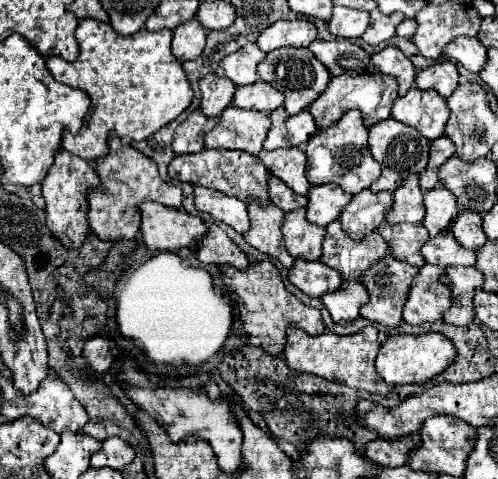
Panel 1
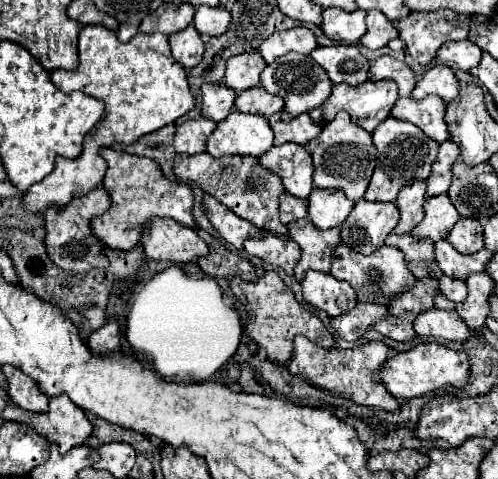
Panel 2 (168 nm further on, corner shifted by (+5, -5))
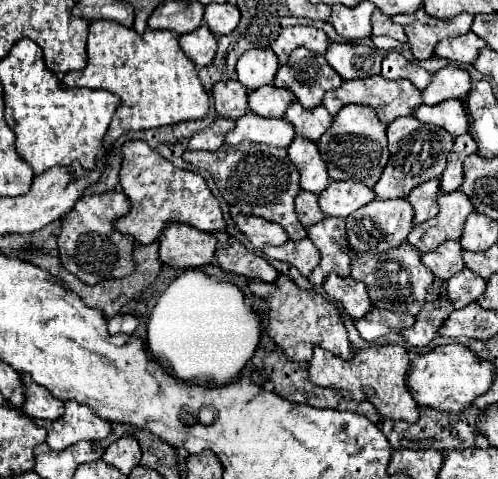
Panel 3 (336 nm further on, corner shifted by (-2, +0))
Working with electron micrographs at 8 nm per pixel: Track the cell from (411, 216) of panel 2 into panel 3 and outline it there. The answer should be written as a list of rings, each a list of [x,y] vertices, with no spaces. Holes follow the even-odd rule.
[[[429,180],[411,190],[407,200],[415,210],[415,224],[421,224],[437,214],[437,194],[439,194],[439,180]]]

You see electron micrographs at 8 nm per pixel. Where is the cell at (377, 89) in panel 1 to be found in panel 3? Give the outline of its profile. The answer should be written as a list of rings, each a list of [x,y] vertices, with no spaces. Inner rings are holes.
[[[371,76],[371,78],[365,78],[365,80],[347,80],[337,90],[329,90],[323,98],[323,106],[329,110],[331,116],[335,116],[347,104],[361,104],[361,106],[369,106],[371,110],[375,110],[377,118],[385,124],[393,122],[399,116],[409,116],[411,110],[415,106],[419,106],[421,102],[423,102],[421,92],[409,80],[403,80],[403,78],[385,80],[381,76]]]

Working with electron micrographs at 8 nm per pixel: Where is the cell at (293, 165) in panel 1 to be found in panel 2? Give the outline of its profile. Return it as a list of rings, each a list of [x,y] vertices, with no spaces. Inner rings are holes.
[[[296,143],[276,145],[260,157],[260,163],[282,177],[282,183],[290,195],[306,199],[312,193],[314,165],[306,147]]]

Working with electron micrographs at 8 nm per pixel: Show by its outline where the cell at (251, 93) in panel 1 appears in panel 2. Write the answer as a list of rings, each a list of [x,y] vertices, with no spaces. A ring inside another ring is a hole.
[[[254,87],[248,91],[242,91],[236,97],[236,111],[240,113],[254,113],[260,117],[270,117],[284,109],[284,99],[278,95],[268,93],[264,87]]]

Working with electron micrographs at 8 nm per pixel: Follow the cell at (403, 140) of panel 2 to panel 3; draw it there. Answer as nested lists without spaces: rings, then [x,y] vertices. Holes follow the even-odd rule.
[[[401,116],[393,120],[387,126],[387,138],[389,138],[389,162],[379,178],[379,182],[373,186],[373,192],[377,198],[407,198],[411,188],[415,188],[421,182],[439,178],[445,170],[447,154],[453,146],[453,136],[447,134],[443,128],[433,124],[421,124],[413,116]]]

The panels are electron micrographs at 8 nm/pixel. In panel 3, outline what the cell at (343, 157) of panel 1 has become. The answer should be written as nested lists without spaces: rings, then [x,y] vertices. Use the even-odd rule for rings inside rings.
[[[359,104],[343,106],[341,112],[335,116],[331,128],[317,140],[321,158],[327,164],[329,178],[363,182],[365,186],[373,188],[389,160],[385,128],[387,126],[377,120],[377,116],[375,116],[375,112],[371,112],[371,108],[363,108]]]

